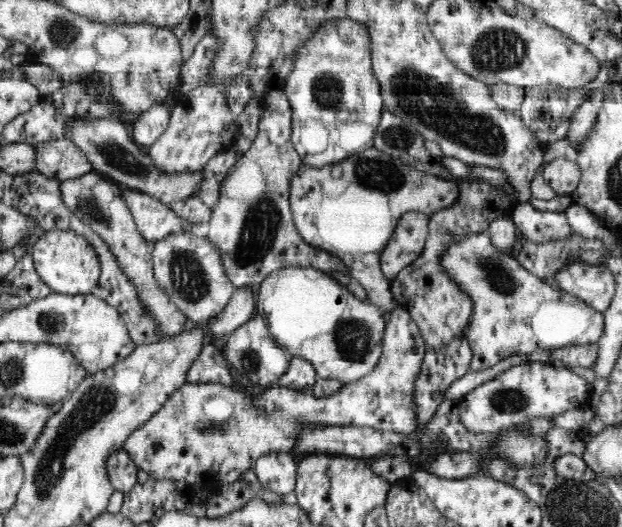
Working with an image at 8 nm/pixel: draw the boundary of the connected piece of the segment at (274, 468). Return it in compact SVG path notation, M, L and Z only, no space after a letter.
M290 452L266 453L258 457L254 472L262 487L278 495L295 492L297 463Z

